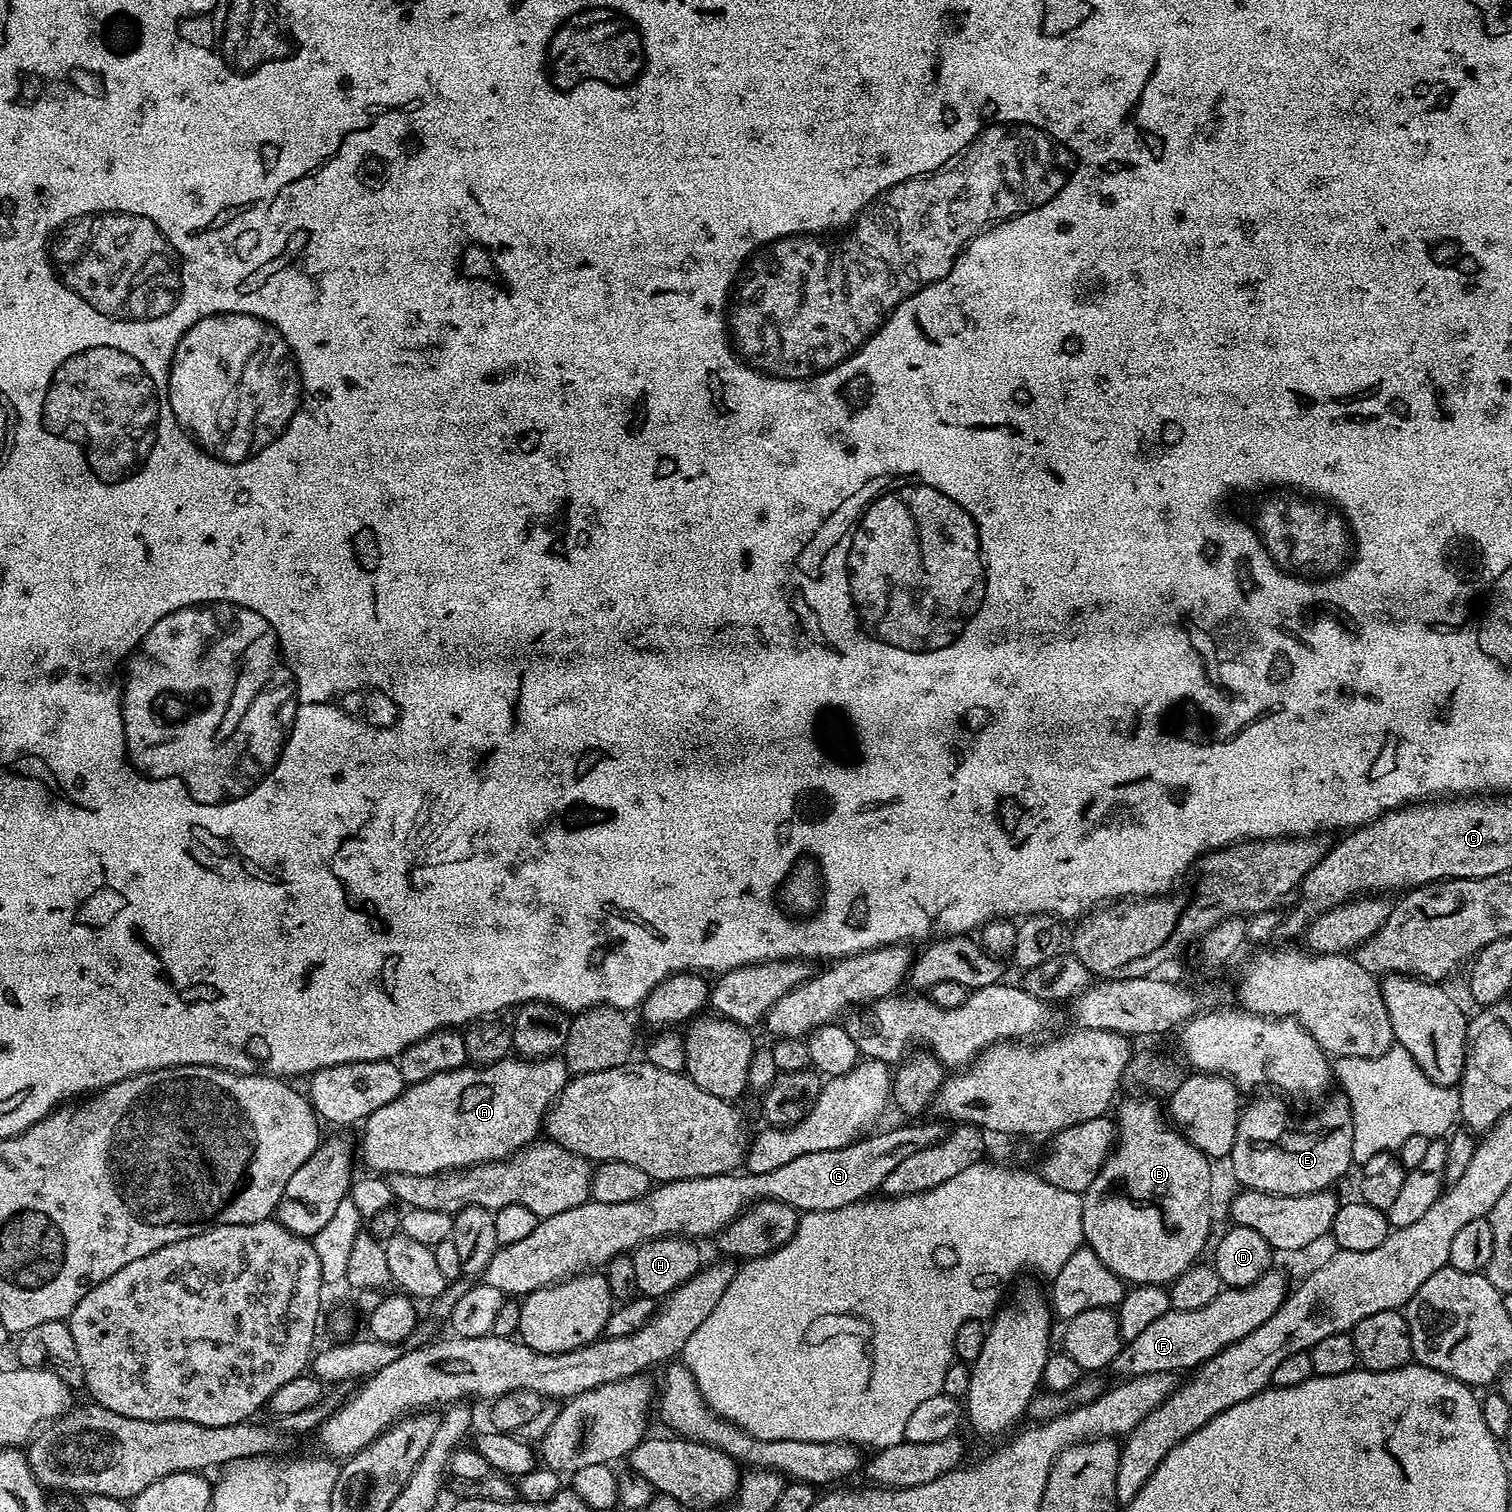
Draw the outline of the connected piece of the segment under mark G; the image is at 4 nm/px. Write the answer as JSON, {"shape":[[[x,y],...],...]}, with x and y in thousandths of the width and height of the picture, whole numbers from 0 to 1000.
{"shape":[[[621,740],[619,741],[606,746],[577,748],[559,759],[532,763],[509,776],[442,780],[435,782],[419,795],[390,793],[385,798],[380,798],[380,800],[372,800],[372,803],[359,805],[349,819],[329,825],[327,832],[324,832],[319,842],[319,849],[327,851],[327,853],[333,855],[334,858],[346,858],[353,853],[382,843],[390,837],[402,836],[406,831],[417,829],[429,820],[438,817],[473,818],[486,804],[501,794],[520,795],[530,802],[554,800],[557,798],[567,796],[582,786],[586,776],[589,776],[594,769],[624,753],[626,746],[621,743]]]}

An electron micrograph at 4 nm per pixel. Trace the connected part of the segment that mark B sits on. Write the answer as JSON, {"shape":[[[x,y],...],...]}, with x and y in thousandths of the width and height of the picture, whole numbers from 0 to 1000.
{"shape":[[[758,727],[761,728],[743,730],[737,733],[739,756],[733,763],[726,778],[716,789],[716,813],[717,823],[722,825],[741,847],[749,851],[772,851],[794,833],[794,827],[799,823],[799,817],[802,815],[799,798],[802,796],[802,768],[771,740],[768,731],[767,733],[764,727]]]}

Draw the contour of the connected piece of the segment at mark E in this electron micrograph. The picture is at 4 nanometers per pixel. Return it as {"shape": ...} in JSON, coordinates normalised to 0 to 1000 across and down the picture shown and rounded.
{"shape":[[[884,724],[882,728],[876,727],[873,733],[871,734],[868,738],[854,738],[852,736],[852,733],[849,730],[849,727],[841,725],[833,725],[829,730],[823,729],[820,736],[820,741],[819,741],[819,747],[816,753],[816,758],[815,759],[815,763],[813,769],[815,769],[815,775],[817,777],[817,780],[820,782],[821,786],[825,787],[829,786],[833,788],[837,790],[843,790],[843,791],[860,791],[861,790],[869,790],[870,788],[874,788],[880,786],[881,783],[884,783],[892,775],[892,772],[895,772],[896,768],[894,767],[894,761],[896,761],[896,742],[894,741],[894,733],[892,730],[892,727],[888,724]]]}

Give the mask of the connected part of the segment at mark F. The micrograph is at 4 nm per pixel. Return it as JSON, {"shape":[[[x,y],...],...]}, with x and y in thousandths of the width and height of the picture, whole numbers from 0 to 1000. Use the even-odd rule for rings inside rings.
{"shape":[[[840,840],[837,843],[835,843],[835,845],[832,845],[832,848],[823,852],[810,851],[806,856],[806,858],[803,858],[803,861],[795,864],[795,866],[782,866],[781,868],[776,866],[769,872],[765,872],[759,880],[755,880],[755,882],[753,882],[753,885],[745,887],[741,891],[740,896],[735,899],[735,907],[738,907],[741,911],[748,911],[758,909],[766,909],[767,907],[780,908],[780,905],[786,905],[785,906],[793,905],[797,899],[803,898],[806,894],[811,893],[811,890],[819,888],[819,885],[824,885],[824,882],[827,882],[827,880],[832,880],[832,877],[835,877],[835,874],[837,874],[837,872],[841,871],[849,864],[849,859],[853,856],[853,849],[852,852],[851,845],[844,841]]]}

